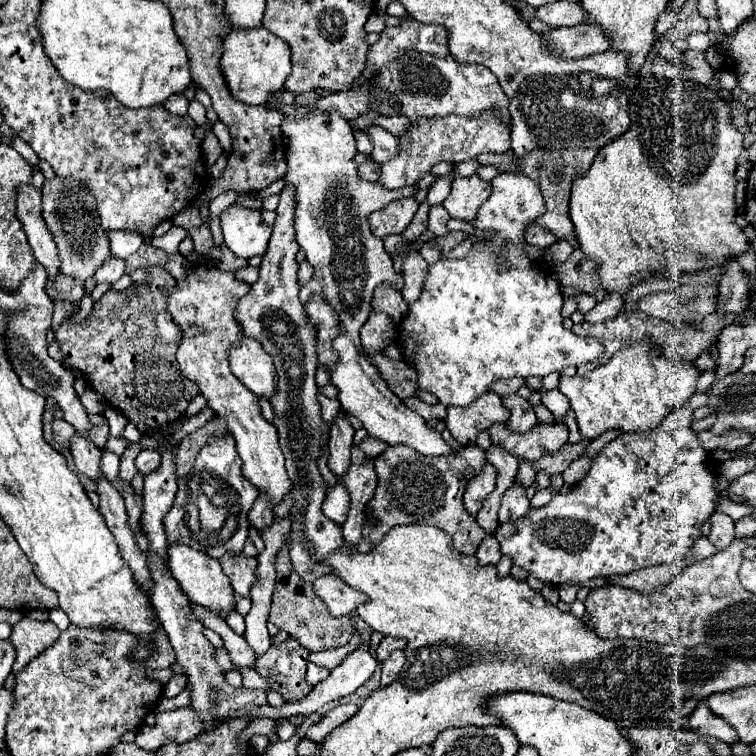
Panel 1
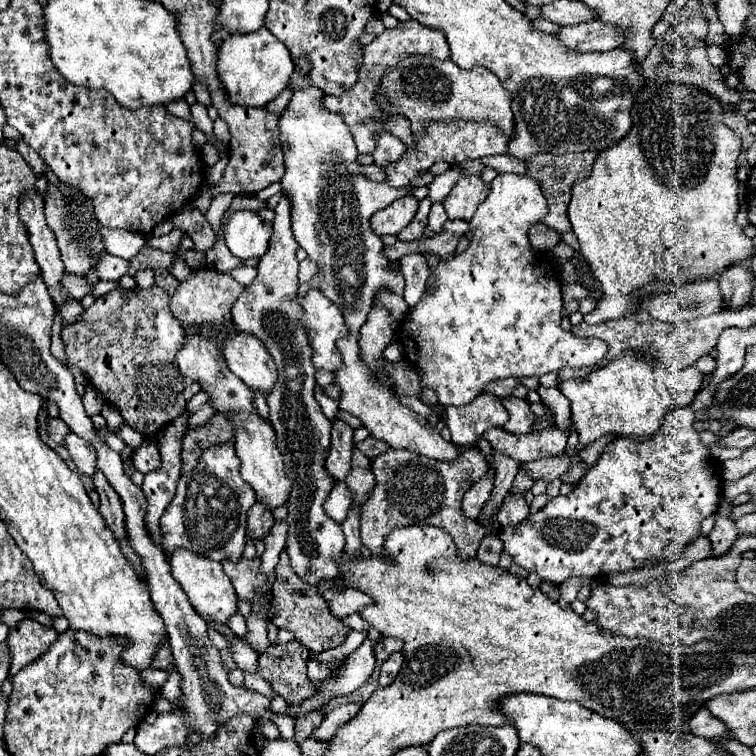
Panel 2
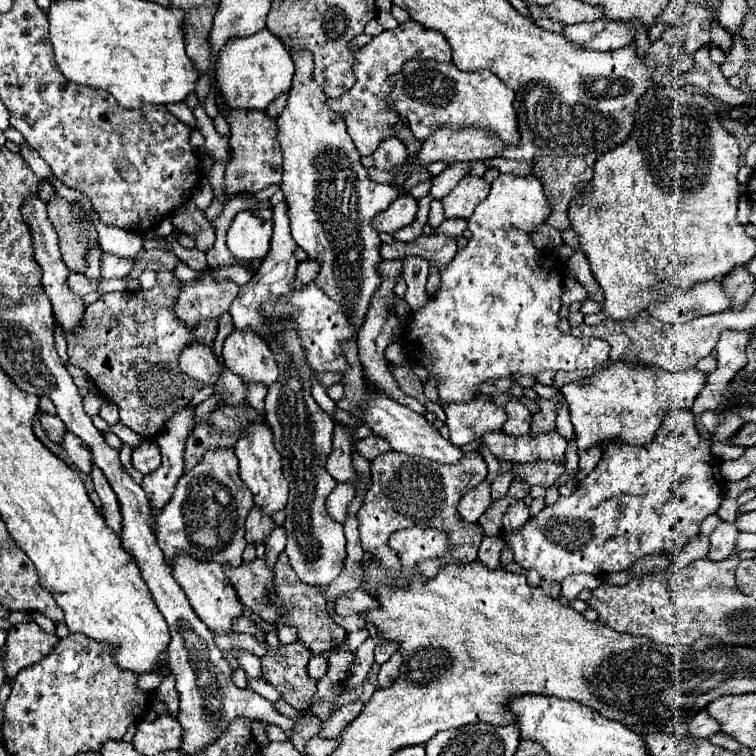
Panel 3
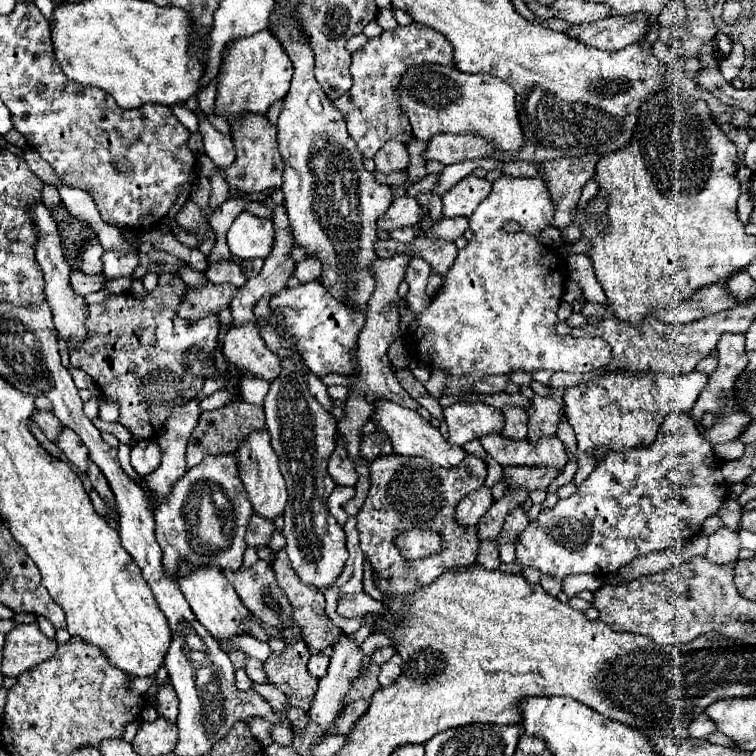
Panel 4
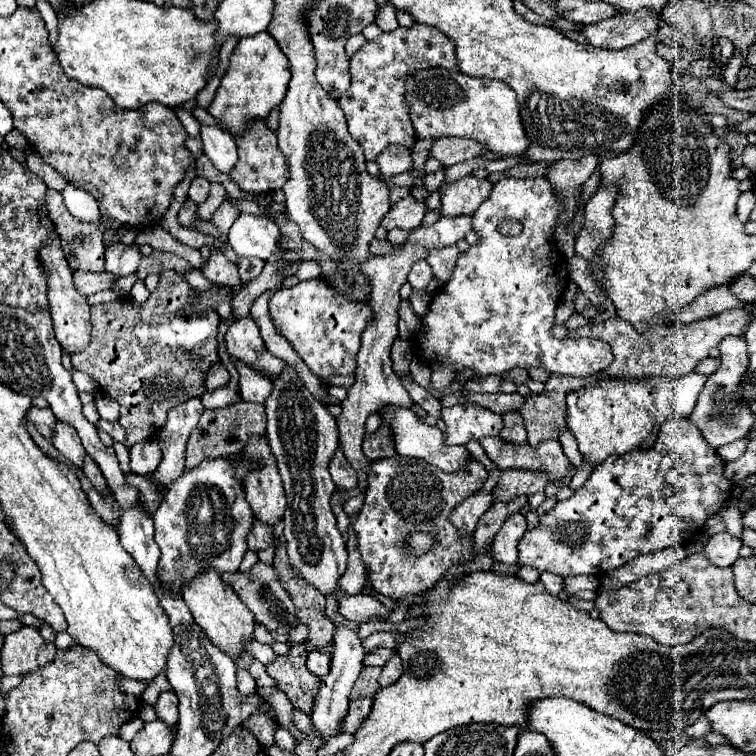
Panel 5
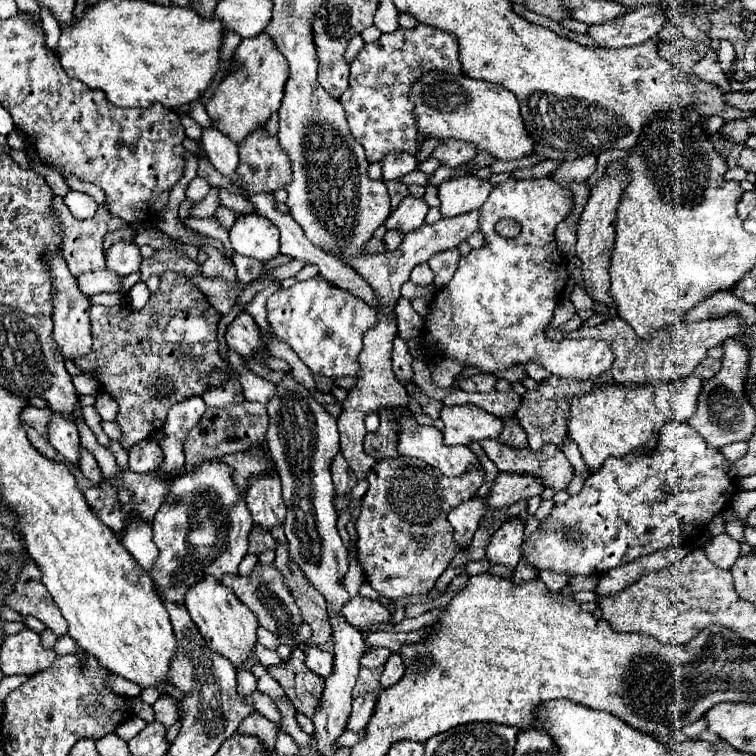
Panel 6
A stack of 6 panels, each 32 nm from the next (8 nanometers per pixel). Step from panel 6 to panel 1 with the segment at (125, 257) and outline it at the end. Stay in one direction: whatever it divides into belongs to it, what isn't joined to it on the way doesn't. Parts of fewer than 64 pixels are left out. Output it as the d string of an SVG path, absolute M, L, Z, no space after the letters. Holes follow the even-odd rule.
M110 258L104 266L100 266L94 274L96 284L112 284L124 274L124 260L120 258Z

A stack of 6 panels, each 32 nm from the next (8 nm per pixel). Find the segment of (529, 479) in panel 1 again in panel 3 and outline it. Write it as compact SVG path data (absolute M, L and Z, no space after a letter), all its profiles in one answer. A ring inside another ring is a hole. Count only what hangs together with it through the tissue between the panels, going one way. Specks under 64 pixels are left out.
M514 480L506 496L510 496L510 498L516 498L516 500L518 500L518 498L524 498L524 496L528 494L528 490L530 490L530 488L528 488L528 484L524 484L522 480Z

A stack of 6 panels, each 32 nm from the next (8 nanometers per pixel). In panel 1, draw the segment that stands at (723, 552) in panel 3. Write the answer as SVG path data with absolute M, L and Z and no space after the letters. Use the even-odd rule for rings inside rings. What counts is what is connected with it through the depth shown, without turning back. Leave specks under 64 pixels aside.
M714 512L710 516L710 524L712 524L712 530L708 538L718 550L726 548L734 540L734 520L724 512Z

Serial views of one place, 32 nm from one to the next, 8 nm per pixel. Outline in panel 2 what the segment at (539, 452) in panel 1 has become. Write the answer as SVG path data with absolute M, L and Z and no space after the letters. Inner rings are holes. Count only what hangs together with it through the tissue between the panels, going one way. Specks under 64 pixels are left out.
M546 426L540 432L528 432L524 436L512 436L510 432L504 432L504 428L490 428L484 436L494 450L504 452L518 462L562 454L568 442L566 430L560 430L558 426Z

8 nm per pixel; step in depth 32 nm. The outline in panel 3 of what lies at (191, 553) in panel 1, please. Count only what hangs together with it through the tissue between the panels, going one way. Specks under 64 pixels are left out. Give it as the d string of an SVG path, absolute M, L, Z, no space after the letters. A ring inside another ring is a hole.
M180 554L180 556L176 556L176 560L172 560L172 574L176 576L176 582L186 592L190 606L200 616L200 620L216 634L230 634L232 618L242 614L242 604L230 584L230 580L224 576L222 566L216 562L196 560L190 554Z

